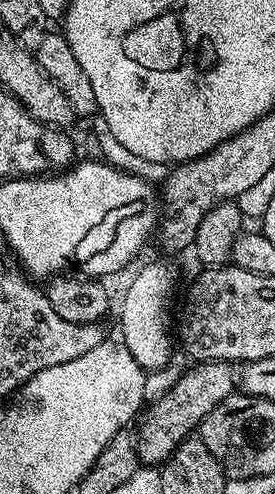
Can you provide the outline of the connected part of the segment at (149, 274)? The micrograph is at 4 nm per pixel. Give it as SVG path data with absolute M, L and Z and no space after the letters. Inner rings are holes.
M145 265L133 277L125 298L121 301L120 340L131 351L135 363L152 371L161 361L169 333L165 330L165 312L169 309L169 296L173 293L173 273L165 265Z

